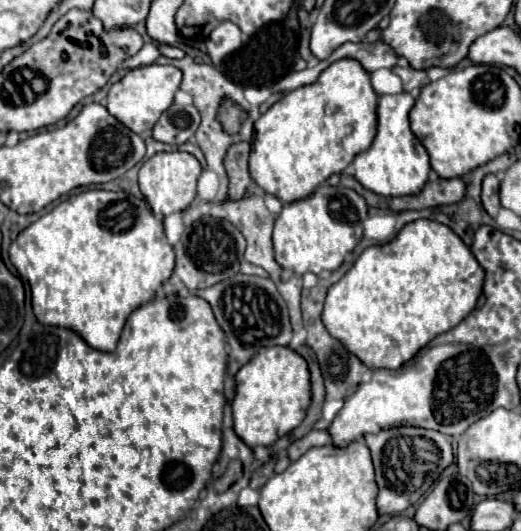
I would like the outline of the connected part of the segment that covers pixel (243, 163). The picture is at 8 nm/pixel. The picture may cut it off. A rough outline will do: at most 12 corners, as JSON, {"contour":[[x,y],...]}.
{"contour":[[249,142],[227,148],[223,166],[227,196],[241,200],[253,184],[247,158]]}

